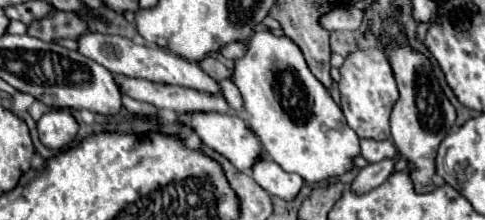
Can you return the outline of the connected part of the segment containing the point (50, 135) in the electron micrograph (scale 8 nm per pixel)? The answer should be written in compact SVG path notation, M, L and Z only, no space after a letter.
M51 109L39 119L37 129L39 139L45 147L63 149L77 135L77 121L67 109Z

